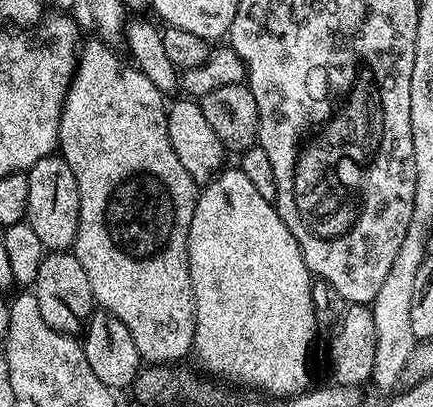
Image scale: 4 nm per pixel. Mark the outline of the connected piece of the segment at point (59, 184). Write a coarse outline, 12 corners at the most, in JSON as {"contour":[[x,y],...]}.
{"contour":[[62,156],[26,172],[30,228],[45,251],[78,232],[78,180]]}

